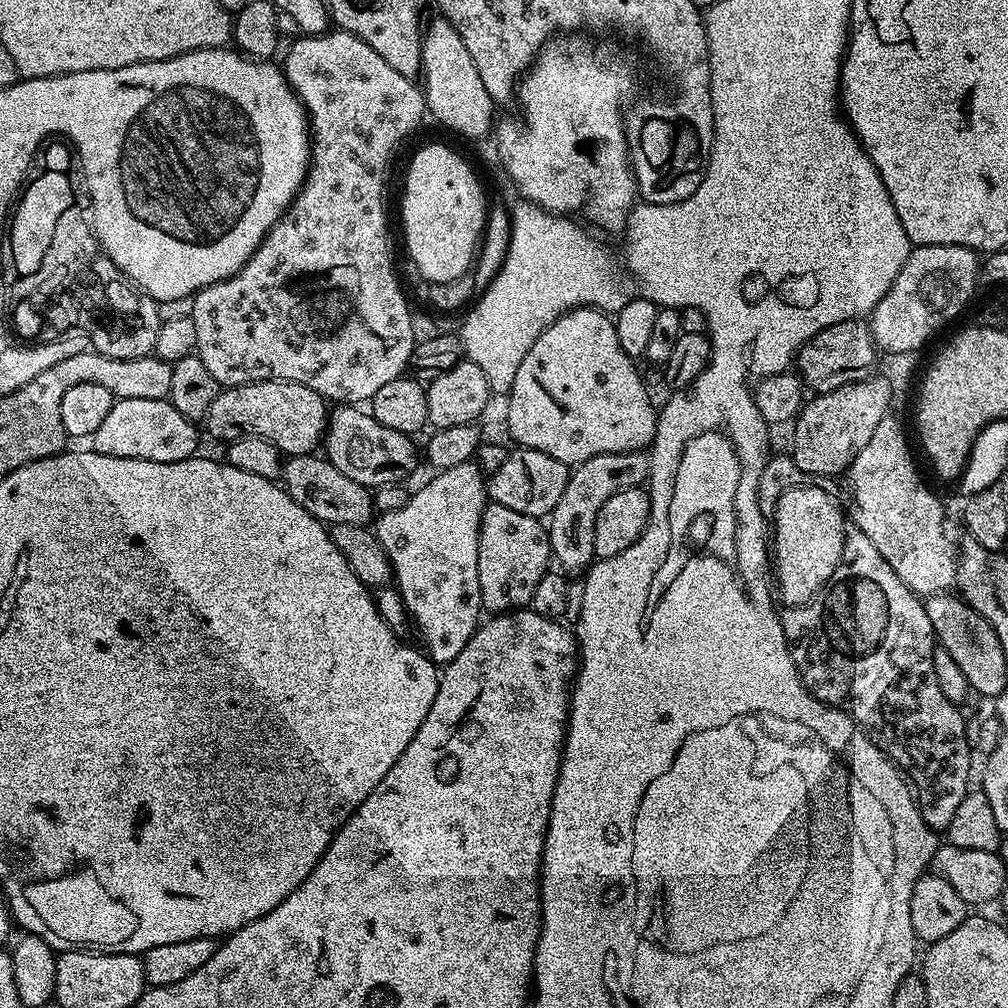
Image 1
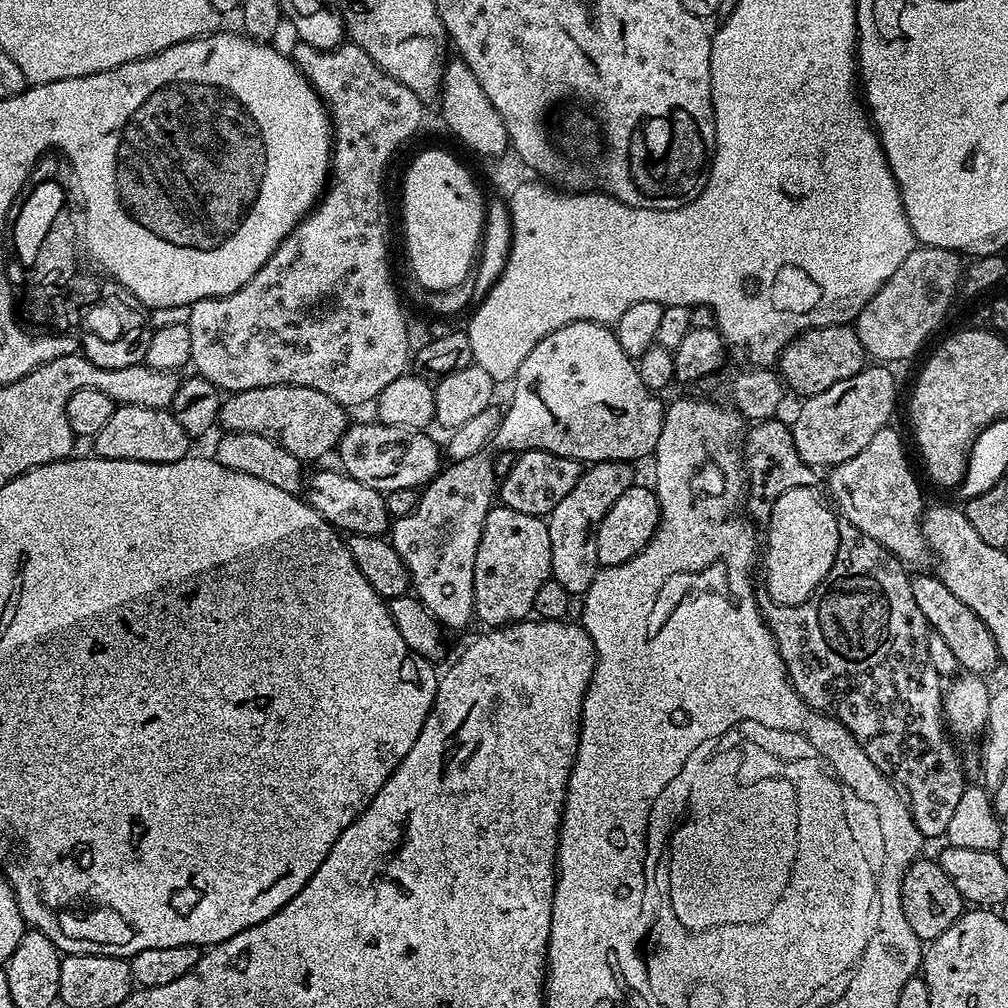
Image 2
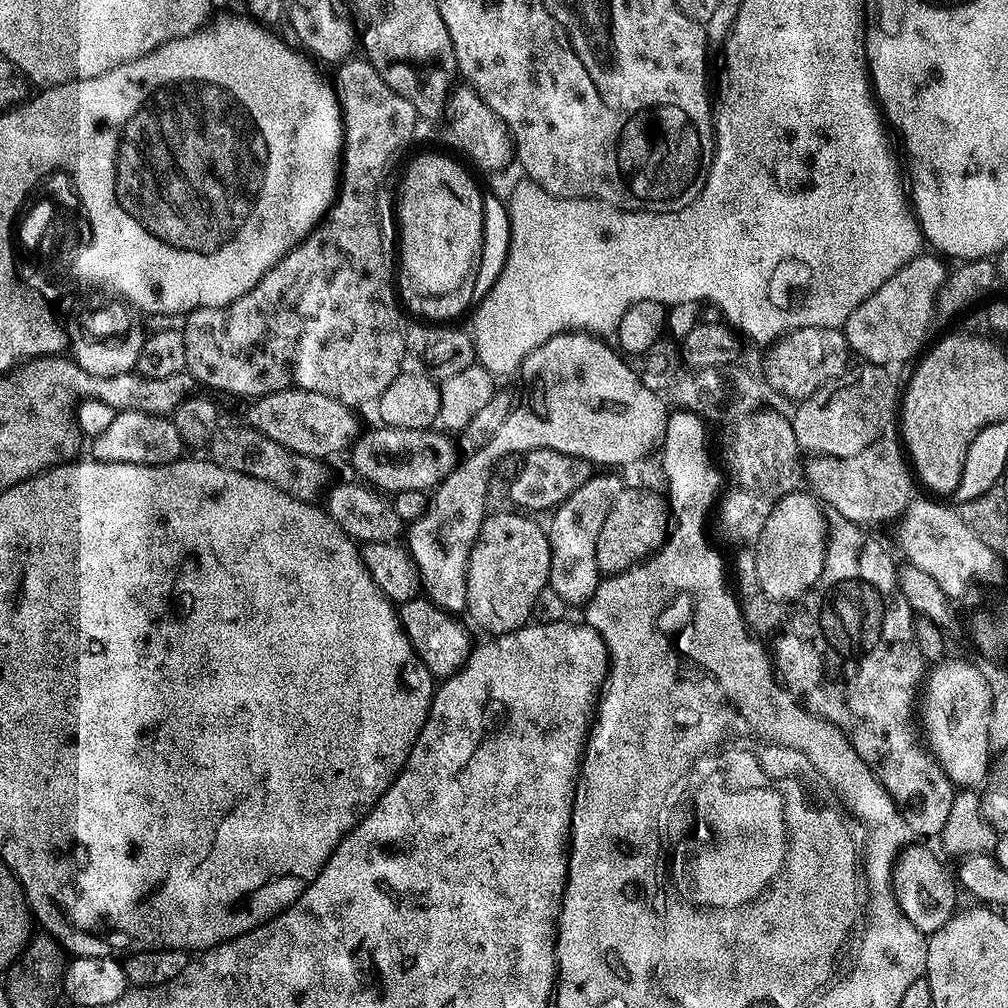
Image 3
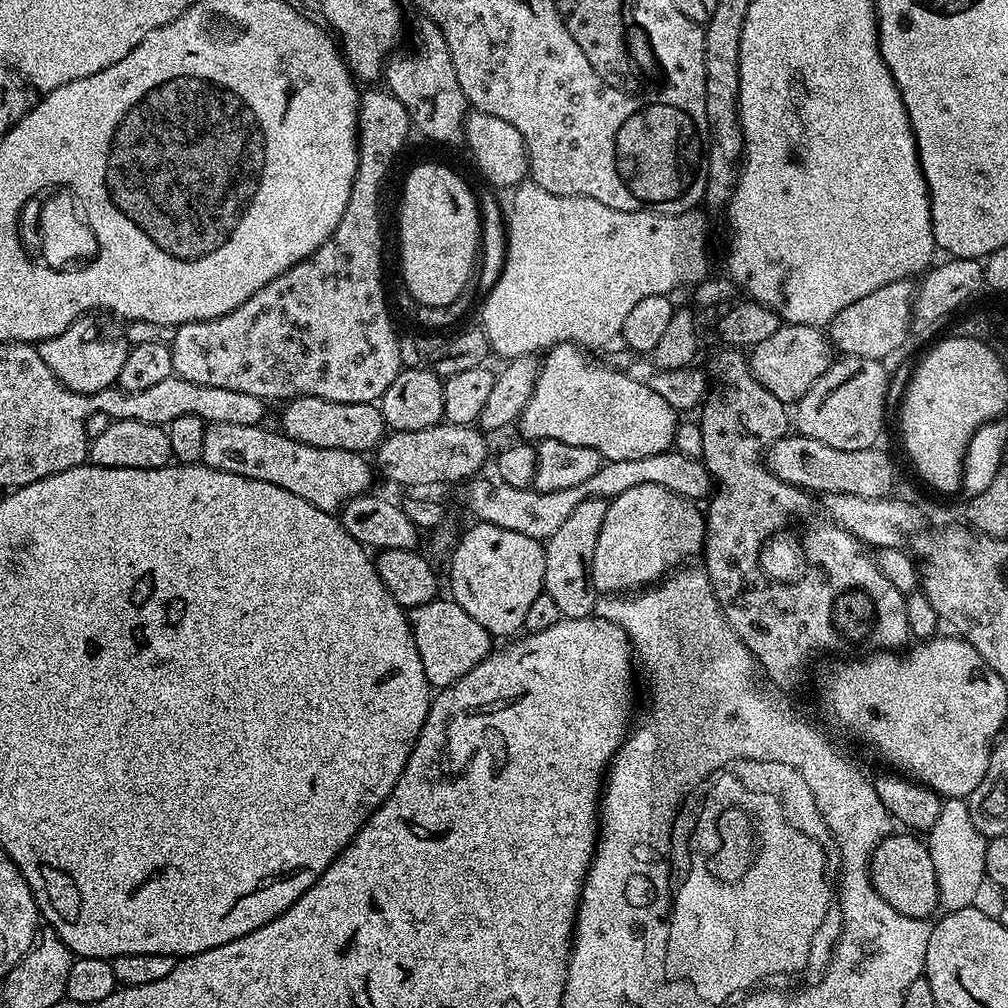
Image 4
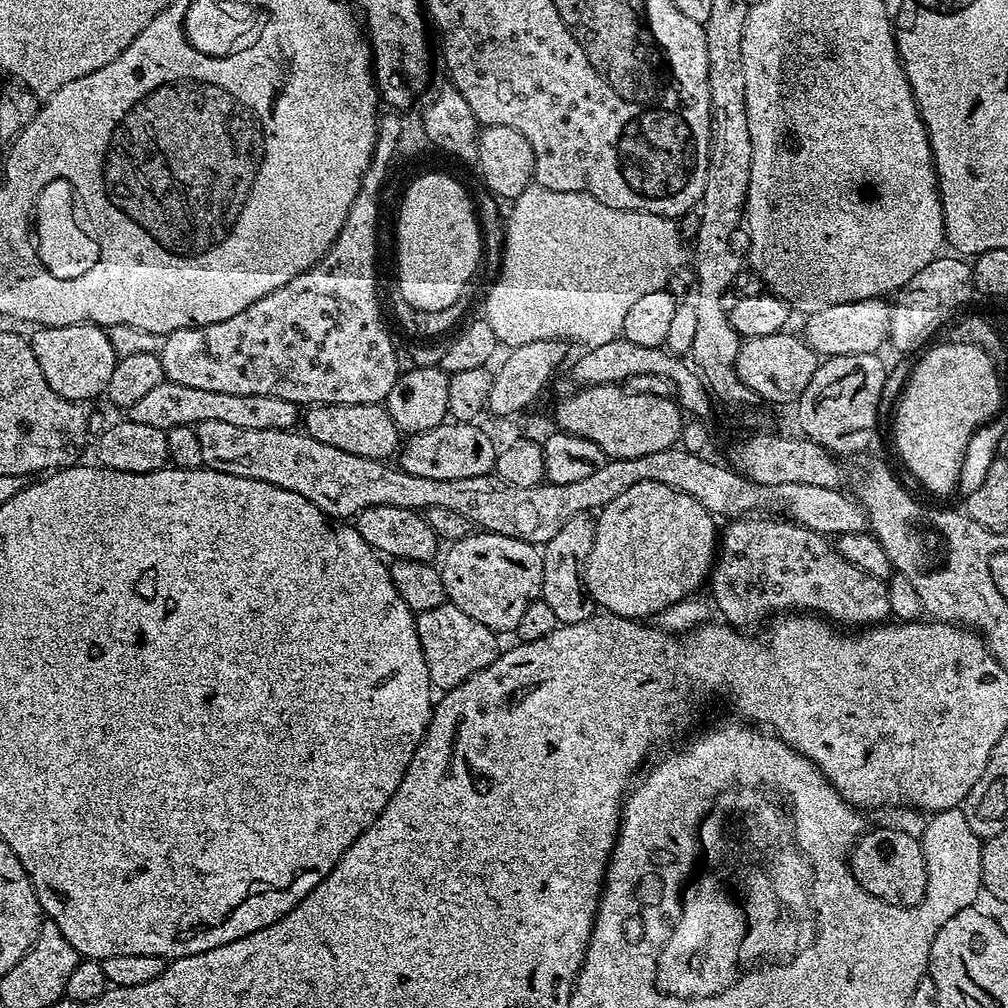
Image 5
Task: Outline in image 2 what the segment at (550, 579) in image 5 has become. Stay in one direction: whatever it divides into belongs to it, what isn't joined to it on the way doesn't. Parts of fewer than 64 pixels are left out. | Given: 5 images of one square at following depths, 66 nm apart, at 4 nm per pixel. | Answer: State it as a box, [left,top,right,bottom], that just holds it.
[546,460,633,597]

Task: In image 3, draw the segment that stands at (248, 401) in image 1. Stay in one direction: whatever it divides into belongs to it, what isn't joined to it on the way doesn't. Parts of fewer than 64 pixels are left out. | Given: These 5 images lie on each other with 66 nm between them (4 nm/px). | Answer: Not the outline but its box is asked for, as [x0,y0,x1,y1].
[247,388,361,461]

